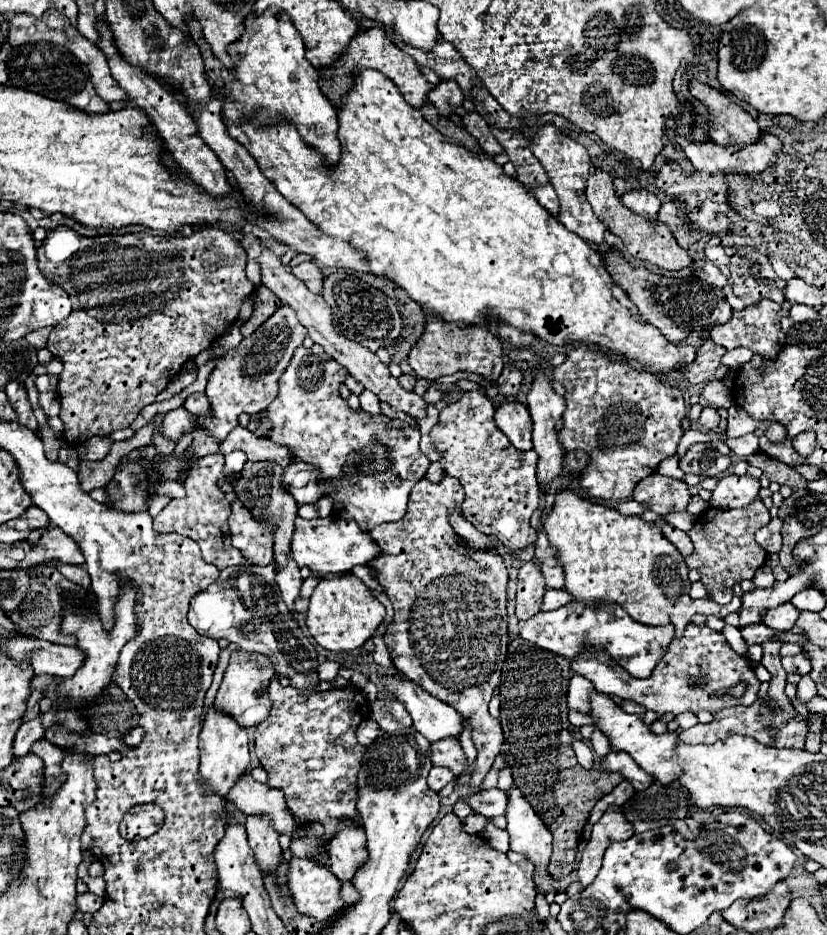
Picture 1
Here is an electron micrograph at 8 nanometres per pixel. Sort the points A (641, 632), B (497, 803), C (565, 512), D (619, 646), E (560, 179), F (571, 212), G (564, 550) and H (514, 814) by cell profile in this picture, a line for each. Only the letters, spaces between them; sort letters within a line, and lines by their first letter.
A D
B
C G
E F
H

